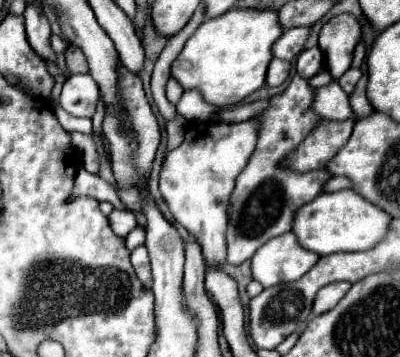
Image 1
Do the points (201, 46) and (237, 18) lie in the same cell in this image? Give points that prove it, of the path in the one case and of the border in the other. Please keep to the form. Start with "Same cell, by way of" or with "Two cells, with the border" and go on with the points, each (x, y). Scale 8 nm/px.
Same cell, by way of (229, 37)

